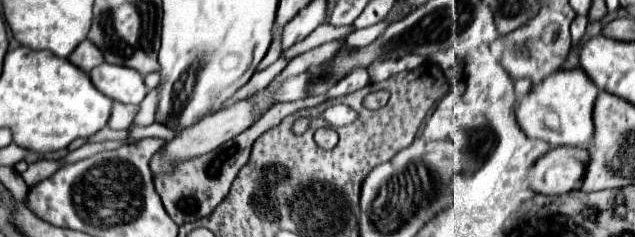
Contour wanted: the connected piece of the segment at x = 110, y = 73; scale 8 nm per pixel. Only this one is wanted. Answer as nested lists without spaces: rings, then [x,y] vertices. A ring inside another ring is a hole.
[[[104,62],[96,70],[90,70],[90,80],[104,96],[124,104],[140,104],[148,92],[142,74],[126,66]]]

